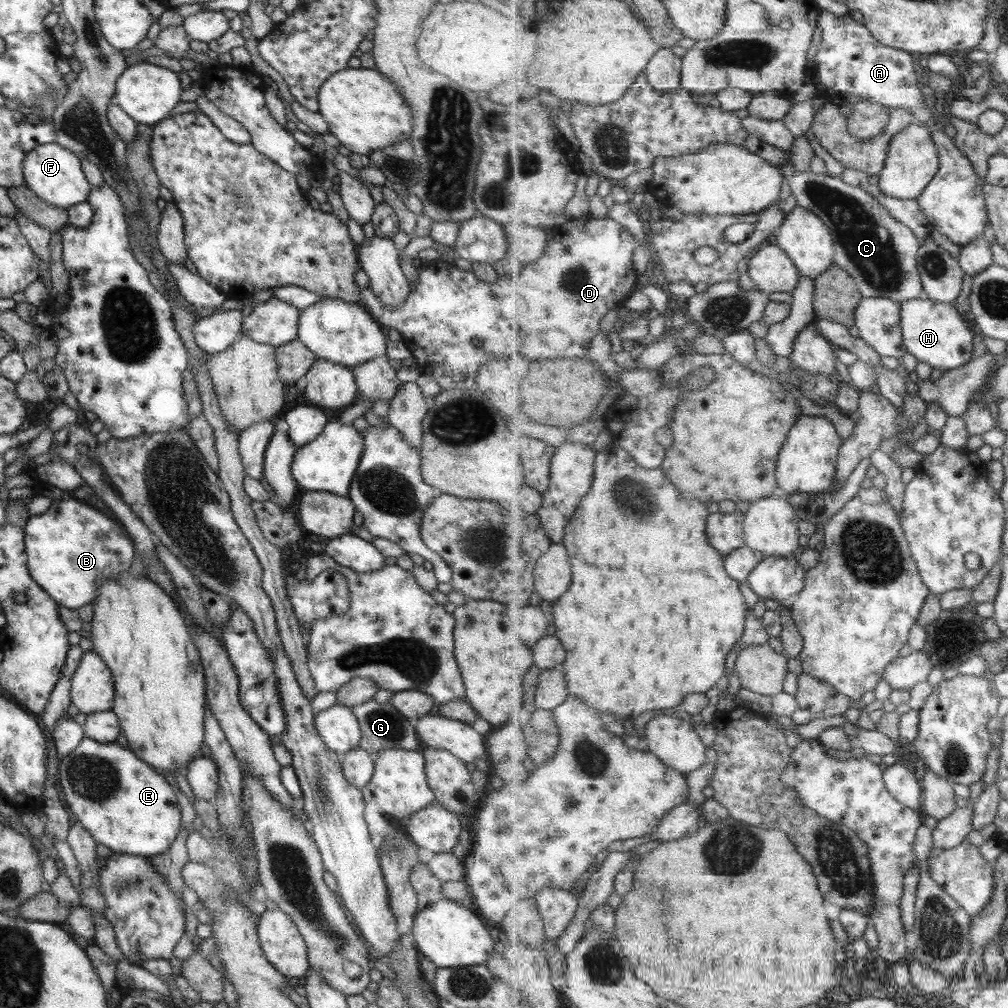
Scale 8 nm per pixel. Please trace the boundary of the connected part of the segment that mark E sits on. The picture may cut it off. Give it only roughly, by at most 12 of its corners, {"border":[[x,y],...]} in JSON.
{"border":[[84,736],[58,760],[66,810],[113,854],[163,854],[171,785]]}

